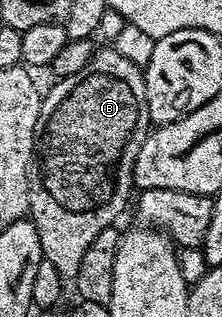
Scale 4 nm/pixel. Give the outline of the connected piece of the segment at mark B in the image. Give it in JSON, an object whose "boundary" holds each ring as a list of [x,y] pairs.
{"boundary":[[[105,46],[100,50],[92,51],[91,60],[77,74],[56,79],[55,85],[51,89],[46,89],[42,97],[43,105],[37,118],[35,127],[35,156],[39,169],[30,173],[31,193],[29,194],[29,219],[37,226],[37,238],[41,238],[41,250],[43,259],[48,260],[56,267],[57,274],[63,282],[74,282],[77,278],[77,266],[81,266],[81,257],[85,255],[85,250],[89,250],[89,245],[93,243],[93,238],[101,234],[101,230],[112,227],[116,223],[115,219],[123,212],[123,207],[127,204],[131,192],[133,196],[133,166],[137,162],[137,153],[145,142],[147,133],[152,131],[153,125],[149,118],[149,106],[147,105],[147,95],[145,94],[145,82],[143,81],[144,69],[135,65],[133,62],[119,54],[114,46]]]}

